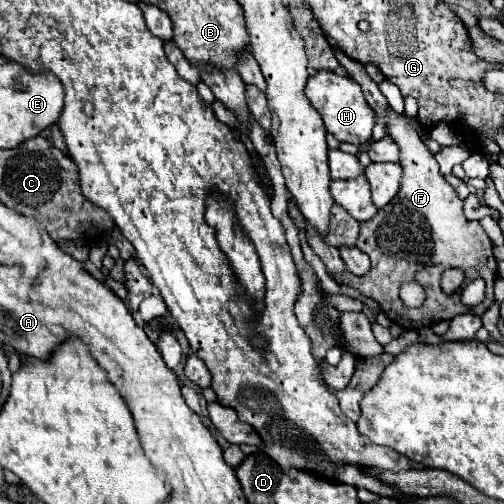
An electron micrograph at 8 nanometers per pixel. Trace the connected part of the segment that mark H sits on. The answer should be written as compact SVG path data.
M321 70L307 80L305 96L311 102L311 106L321 114L327 132L331 132L339 142L351 142L351 144L369 142L371 130L375 126L375 112L365 102L363 92L355 80L351 80L349 76L339 76L335 72Z

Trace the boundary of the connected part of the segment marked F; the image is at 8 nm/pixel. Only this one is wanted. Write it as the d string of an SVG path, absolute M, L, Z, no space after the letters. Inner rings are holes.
M389 110L389 124L385 124L385 132L399 146L399 164L403 168L401 188L397 196L385 208L381 208L377 216L373 216L373 220L365 220L359 224L357 248L371 258L369 272L365 276L353 276L351 272L345 272L341 280L337 280L337 276L331 278L337 284L351 286L359 294L375 300L391 322L407 330L421 330L441 320L451 320L461 312L481 316L493 302L493 280L497 274L497 260L493 256L493 244L489 236L479 222L471 222L465 218L463 200L441 176L435 156L425 146L413 122L407 116ZM447 268L463 268L463 284L469 284L475 278L483 278L487 282L485 298L479 306L465 306L459 298L459 292L453 296L443 294L439 282L443 270ZM407 280L425 284L427 300L421 308L407 308L401 302L399 286Z

